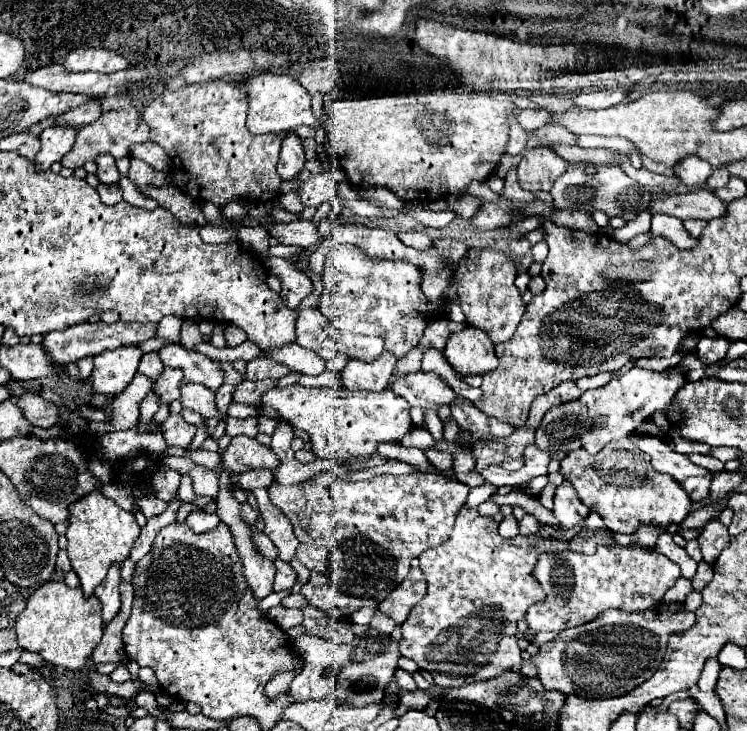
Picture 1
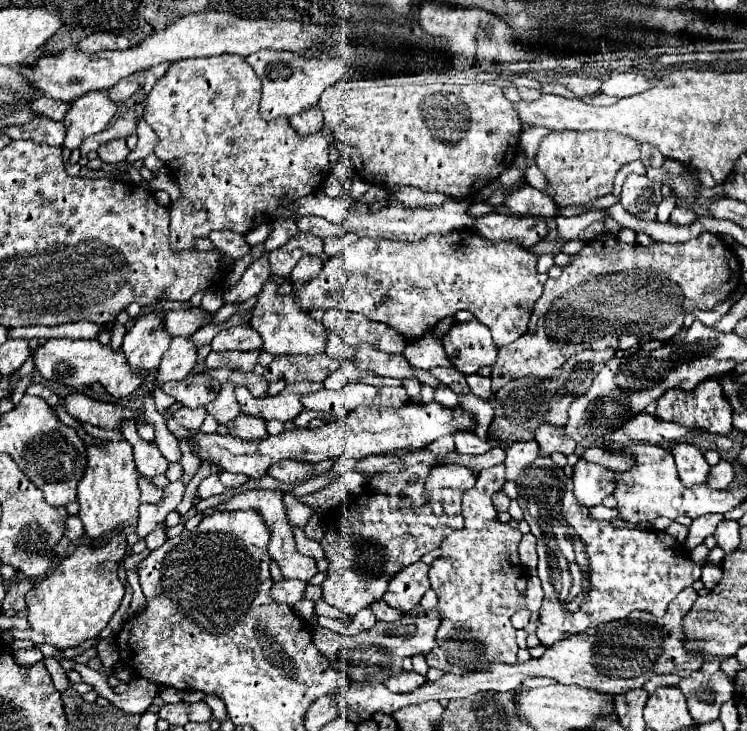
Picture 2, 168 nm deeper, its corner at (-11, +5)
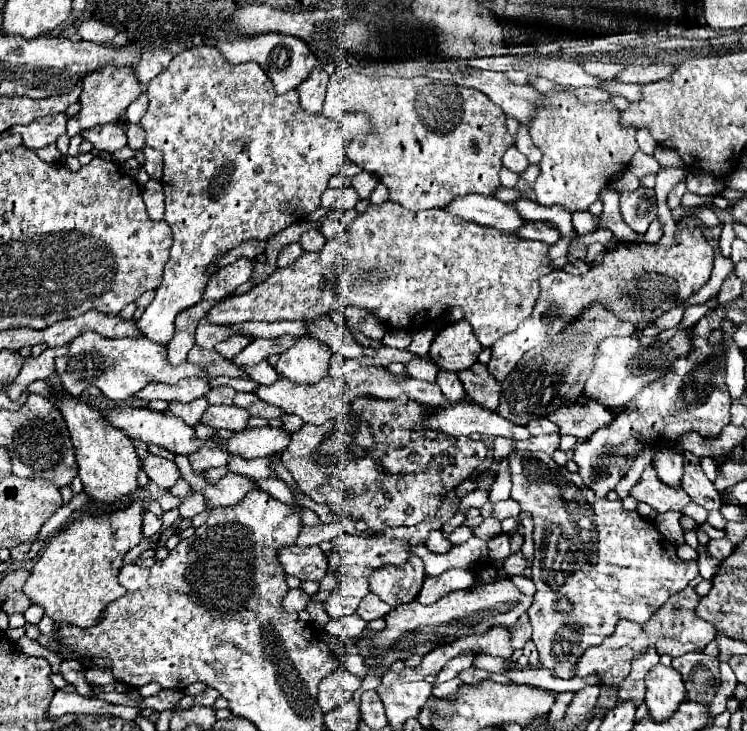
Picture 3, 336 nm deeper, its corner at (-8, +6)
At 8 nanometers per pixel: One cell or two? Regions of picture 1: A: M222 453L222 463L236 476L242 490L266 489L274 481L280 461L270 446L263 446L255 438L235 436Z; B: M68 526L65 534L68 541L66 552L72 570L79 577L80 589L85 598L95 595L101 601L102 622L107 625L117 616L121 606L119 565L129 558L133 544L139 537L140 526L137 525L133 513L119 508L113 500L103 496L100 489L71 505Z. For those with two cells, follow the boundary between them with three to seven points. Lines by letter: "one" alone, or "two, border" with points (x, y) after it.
A: two, border (273, 475), (267, 469), (258, 468), (248, 469), (236, 476)
B: two, border (118, 566), (114, 565), (107, 572), (104, 580), (93, 591), (94, 594)

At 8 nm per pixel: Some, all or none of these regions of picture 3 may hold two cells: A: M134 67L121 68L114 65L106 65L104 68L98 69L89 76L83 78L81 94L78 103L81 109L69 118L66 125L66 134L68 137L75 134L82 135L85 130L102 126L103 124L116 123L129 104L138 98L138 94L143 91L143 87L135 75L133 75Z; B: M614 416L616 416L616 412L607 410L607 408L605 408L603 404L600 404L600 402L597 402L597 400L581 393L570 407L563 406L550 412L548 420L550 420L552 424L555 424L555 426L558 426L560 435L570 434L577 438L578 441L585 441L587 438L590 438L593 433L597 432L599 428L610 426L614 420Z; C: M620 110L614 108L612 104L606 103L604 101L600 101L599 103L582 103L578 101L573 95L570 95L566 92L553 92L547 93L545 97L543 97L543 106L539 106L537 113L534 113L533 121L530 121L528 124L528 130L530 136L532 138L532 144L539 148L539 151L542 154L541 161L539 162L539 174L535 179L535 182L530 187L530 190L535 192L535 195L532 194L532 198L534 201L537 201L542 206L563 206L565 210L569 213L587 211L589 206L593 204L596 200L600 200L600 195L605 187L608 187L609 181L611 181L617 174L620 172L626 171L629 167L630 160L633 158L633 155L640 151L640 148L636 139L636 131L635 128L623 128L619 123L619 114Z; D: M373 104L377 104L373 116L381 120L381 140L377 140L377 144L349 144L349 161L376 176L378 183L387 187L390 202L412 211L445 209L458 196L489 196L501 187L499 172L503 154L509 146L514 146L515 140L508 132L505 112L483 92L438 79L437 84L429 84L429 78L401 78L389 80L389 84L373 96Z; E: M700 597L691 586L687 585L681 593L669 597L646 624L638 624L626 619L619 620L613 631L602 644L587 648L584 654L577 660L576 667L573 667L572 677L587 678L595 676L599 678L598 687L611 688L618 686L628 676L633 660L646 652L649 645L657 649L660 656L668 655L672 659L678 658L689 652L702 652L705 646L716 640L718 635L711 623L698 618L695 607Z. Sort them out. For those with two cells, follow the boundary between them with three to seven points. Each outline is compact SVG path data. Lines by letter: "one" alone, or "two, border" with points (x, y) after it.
A: one
B: one
C: one
D: one
E: one

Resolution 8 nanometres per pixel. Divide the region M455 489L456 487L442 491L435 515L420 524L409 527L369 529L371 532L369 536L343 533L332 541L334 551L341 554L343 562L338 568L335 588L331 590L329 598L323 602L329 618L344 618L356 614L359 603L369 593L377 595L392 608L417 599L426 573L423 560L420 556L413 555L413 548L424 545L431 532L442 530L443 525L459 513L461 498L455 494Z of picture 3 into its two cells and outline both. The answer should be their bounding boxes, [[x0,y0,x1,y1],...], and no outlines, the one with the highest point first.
[[323,489,461,618],[369,555,425,608]]

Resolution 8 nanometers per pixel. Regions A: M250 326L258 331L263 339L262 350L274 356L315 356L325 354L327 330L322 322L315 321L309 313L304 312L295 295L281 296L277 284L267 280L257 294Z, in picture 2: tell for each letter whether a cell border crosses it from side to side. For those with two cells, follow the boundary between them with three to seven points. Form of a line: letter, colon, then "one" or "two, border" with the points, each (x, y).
A: one

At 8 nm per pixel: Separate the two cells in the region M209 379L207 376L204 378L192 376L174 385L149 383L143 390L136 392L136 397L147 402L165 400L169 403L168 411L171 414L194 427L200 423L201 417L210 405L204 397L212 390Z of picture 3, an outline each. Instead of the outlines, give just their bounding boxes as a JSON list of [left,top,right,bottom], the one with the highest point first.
[[136,376,212,404],[168,397,210,427]]

